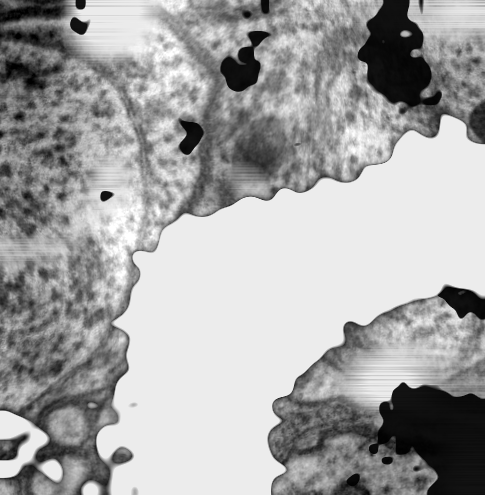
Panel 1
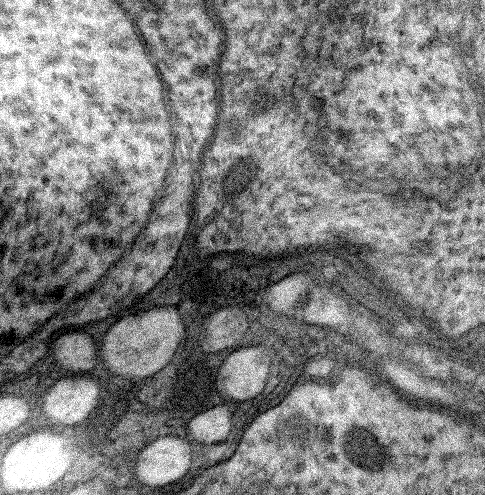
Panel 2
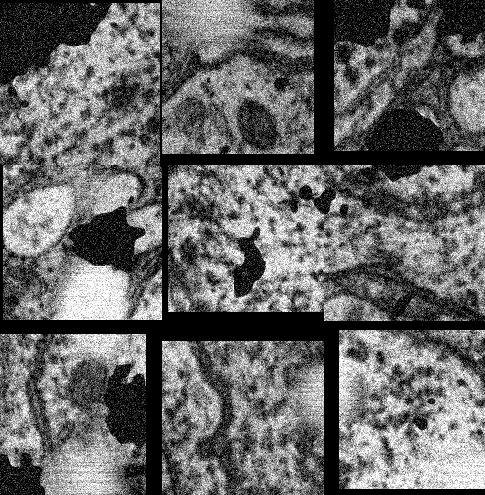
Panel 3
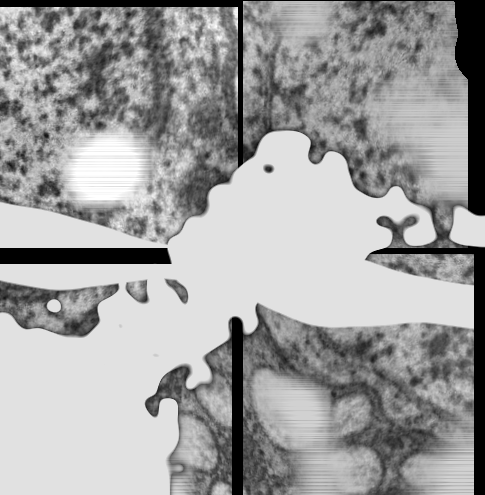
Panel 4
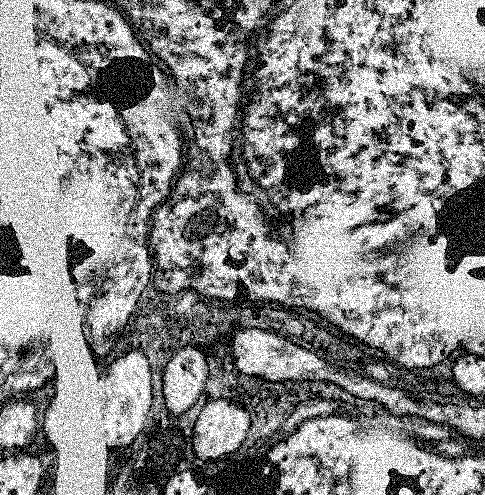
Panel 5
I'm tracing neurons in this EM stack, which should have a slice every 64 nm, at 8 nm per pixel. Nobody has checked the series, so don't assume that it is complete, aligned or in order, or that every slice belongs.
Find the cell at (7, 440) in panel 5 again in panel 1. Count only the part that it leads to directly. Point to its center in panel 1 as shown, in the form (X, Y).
(67, 426)

